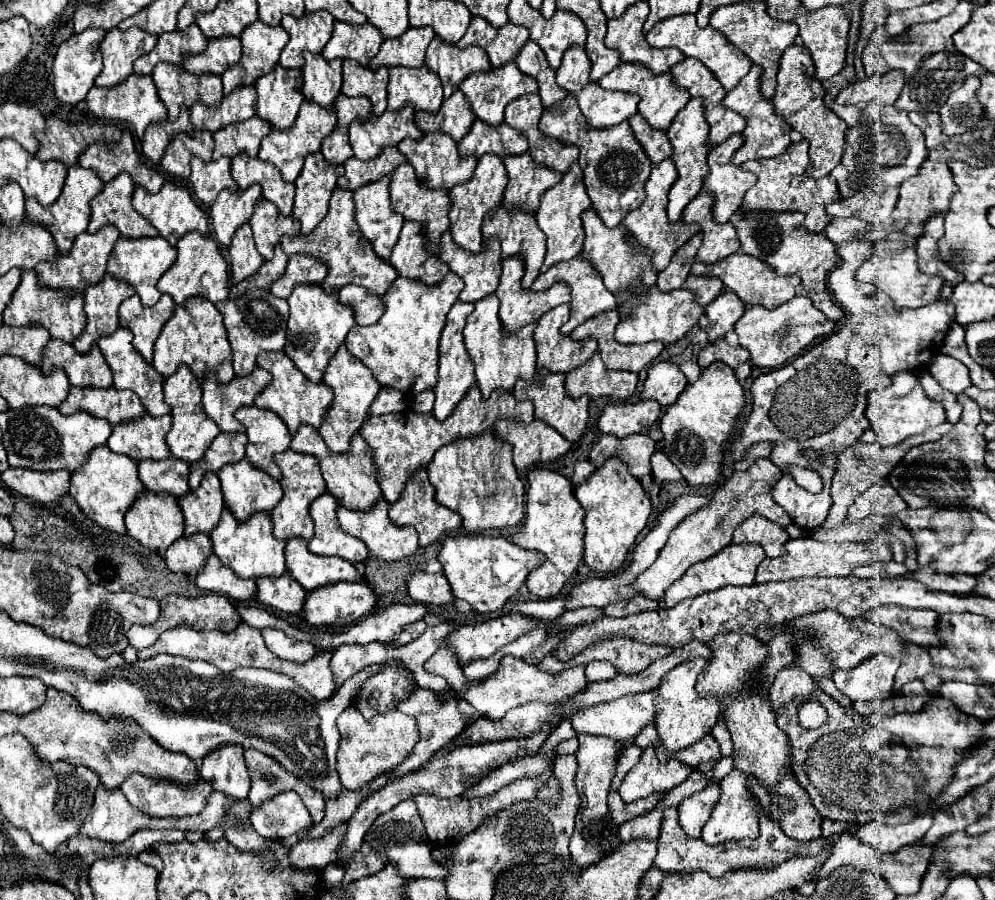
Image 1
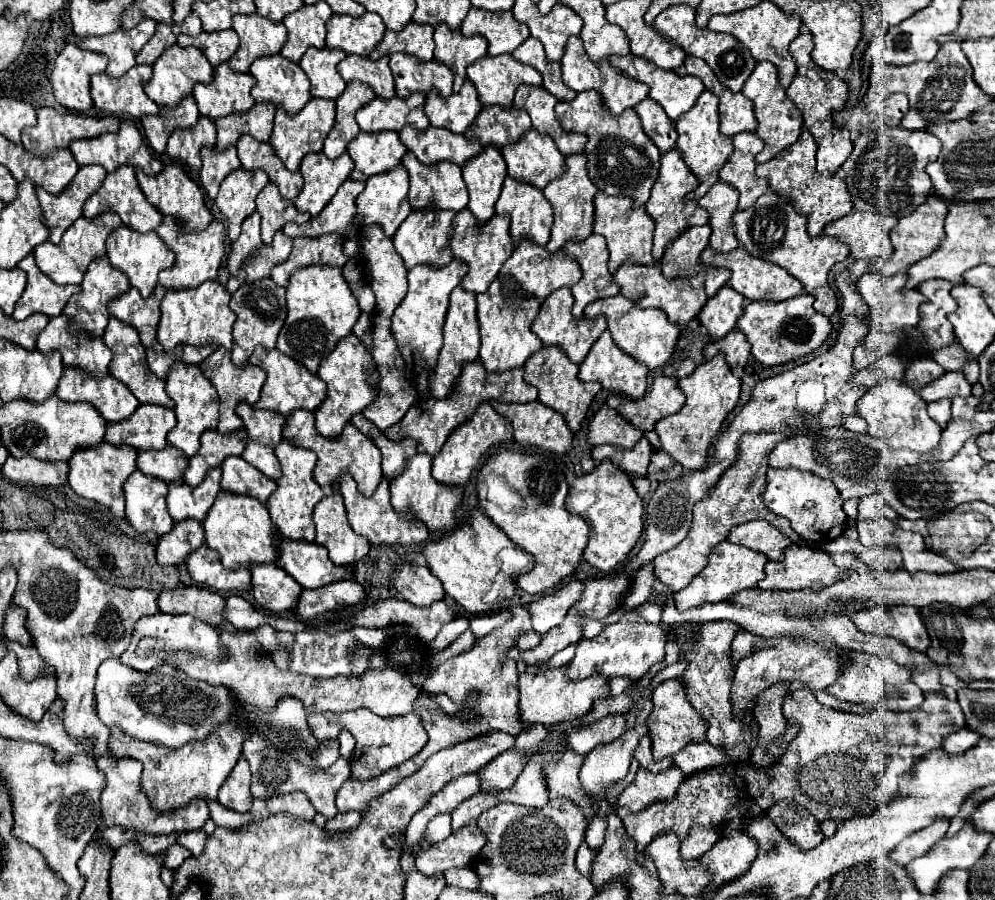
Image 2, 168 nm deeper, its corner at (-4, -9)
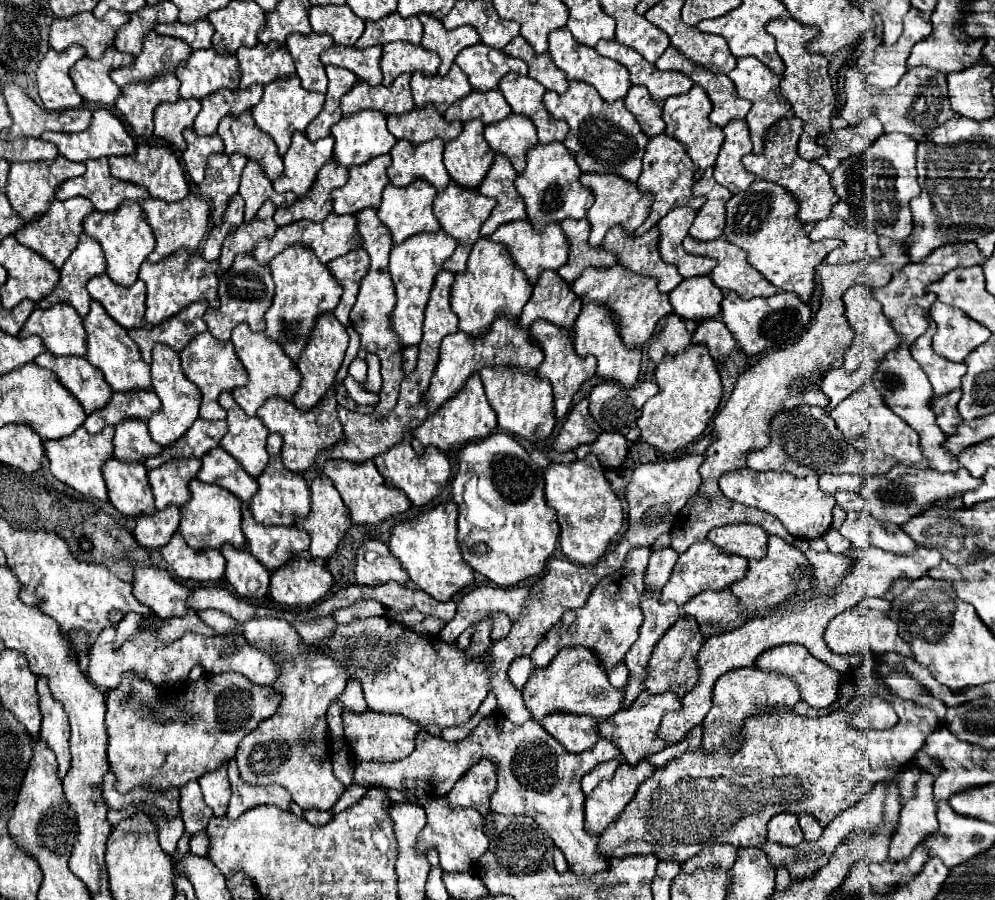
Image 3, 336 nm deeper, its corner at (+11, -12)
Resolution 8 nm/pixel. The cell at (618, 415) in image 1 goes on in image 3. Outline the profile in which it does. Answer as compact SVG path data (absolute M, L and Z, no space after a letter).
M580 400L566 416L566 422L560 428L560 434L552 442L552 450L568 452L576 450L580 444L590 444L600 436L600 426L588 414L588 400Z

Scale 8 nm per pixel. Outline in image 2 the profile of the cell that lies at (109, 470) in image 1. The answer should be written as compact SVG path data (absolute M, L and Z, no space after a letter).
M101 443L99 447L89 447L89 449L79 449L69 461L69 485L71 489L87 499L95 501L99 505L107 505L107 509L119 517L125 519L125 495L123 495L123 485L131 477L131 473L137 469L137 453L135 449L123 445L115 447L109 443Z

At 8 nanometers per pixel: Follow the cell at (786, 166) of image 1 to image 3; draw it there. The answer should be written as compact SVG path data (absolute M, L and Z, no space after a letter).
M788 116L772 124L764 134L764 150L760 154L746 154L742 158L742 164L748 168L748 172L756 174L758 178L770 180L792 192L798 202L798 218L802 224L814 224L830 216L832 206L838 202L838 196L834 194L834 188L830 184L830 176L822 166L816 162L806 162L798 156L798 136L802 134L802 120L796 116Z

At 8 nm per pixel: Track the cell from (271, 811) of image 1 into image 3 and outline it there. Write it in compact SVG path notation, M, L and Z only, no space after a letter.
M232 758L228 762L228 778L232 784L232 800L228 806L228 818L236 820L240 814L244 814L250 808L256 808L260 804L274 804L282 810L288 810L292 798L286 788L280 786L248 786L244 780L240 780L236 760Z

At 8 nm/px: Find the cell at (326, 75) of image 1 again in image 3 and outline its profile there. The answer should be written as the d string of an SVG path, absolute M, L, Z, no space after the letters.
M310 32L308 36L292 34L286 40L286 46L294 58L296 64L296 74L302 80L302 86L312 92L326 92L326 72L324 64L320 62L320 54L334 44L332 36L316 36Z

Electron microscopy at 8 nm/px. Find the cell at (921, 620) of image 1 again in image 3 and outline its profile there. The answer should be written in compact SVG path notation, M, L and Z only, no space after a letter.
M864 598L854 608L850 608L846 612L834 616L828 622L826 632L824 632L824 640L826 640L828 648L834 654L858 654L858 652L862 652L862 648L868 646L876 654L898 652L902 656L910 656L912 654L910 646L900 638L898 626L896 626L896 622L892 622L886 616L886 610L890 610L890 602L886 602L882 598Z

